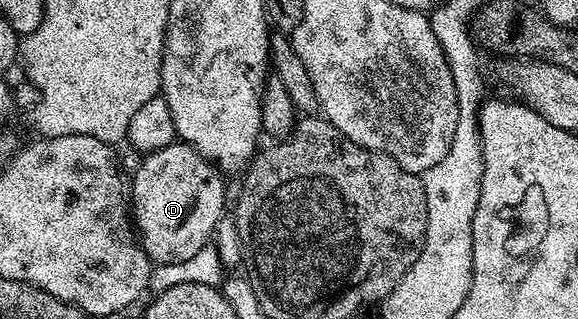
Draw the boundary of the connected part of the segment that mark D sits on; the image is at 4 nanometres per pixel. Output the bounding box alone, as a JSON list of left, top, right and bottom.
[131,143,225,265]

